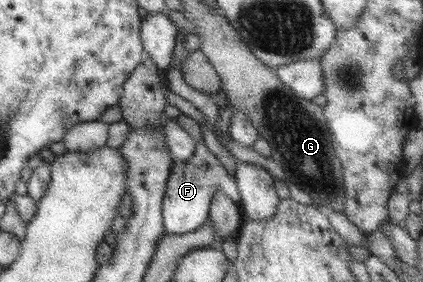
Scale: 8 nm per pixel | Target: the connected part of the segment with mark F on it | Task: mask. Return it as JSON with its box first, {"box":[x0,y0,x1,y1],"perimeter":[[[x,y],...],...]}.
{"box":[162,138,240,234],"perimeter":[[[201,138],[196,143],[194,154],[184,162],[174,162],[171,175],[167,181],[165,197],[163,198],[162,214],[164,229],[169,234],[189,234],[199,229],[207,220],[213,196],[224,193],[229,199],[239,203],[240,193],[234,176],[229,175],[221,161],[212,153]]]}

